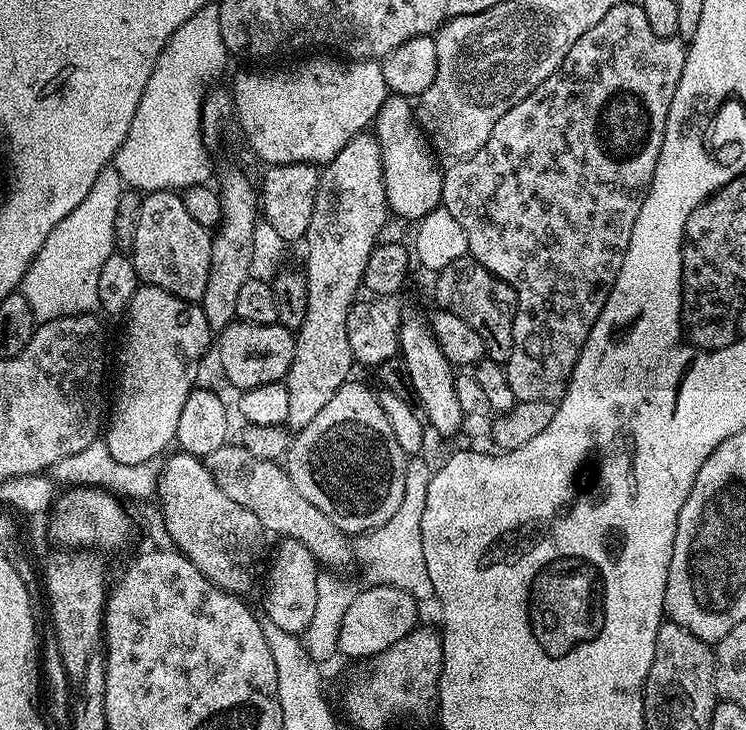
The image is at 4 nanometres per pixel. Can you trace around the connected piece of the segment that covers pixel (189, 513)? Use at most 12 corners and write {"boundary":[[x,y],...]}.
{"boundary":[[173,451],[156,496],[175,551],[250,591],[264,527],[201,457]]}

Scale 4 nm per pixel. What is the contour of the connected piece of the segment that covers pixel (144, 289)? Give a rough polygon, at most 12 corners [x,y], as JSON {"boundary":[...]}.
{"boundary":[[136,289],[102,438],[135,466],[173,447],[214,333]]}

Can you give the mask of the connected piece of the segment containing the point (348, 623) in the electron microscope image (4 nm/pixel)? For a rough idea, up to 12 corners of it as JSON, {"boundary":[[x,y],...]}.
{"boundary":[[406,590],[357,591],[339,655],[361,662],[417,627],[421,608]]}

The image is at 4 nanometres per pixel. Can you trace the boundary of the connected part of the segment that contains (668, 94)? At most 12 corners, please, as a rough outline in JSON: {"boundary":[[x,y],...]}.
{"boundary":[[590,26],[442,207],[559,402],[622,270],[688,53]]}

